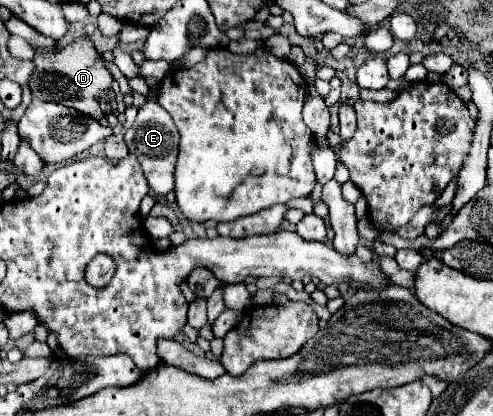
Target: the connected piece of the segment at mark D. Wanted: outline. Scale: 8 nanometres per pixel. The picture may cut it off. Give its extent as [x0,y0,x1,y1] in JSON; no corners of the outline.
[30,37,114,121]

